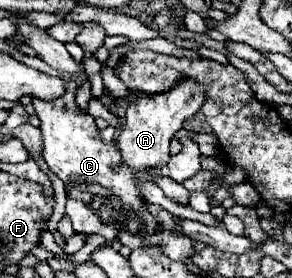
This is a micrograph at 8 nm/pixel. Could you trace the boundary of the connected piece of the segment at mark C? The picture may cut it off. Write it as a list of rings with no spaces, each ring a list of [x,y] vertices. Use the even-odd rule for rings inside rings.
[[[66,82],[66,96],[60,96],[56,100],[32,100],[32,106],[40,118],[40,130],[44,136],[44,160],[48,164],[48,168],[64,182],[66,186],[66,194],[68,194],[68,202],[66,202],[66,216],[72,222],[74,232],[86,232],[86,234],[100,234],[106,240],[112,240],[114,236],[120,236],[120,242],[128,248],[140,248],[140,246],[150,246],[150,244],[160,244],[166,252],[166,256],[170,256],[172,260],[184,260],[186,256],[192,254],[192,240],[186,236],[178,236],[172,234],[168,230],[162,230],[154,216],[146,212],[144,208],[144,200],[140,196],[140,192],[136,190],[136,178],[138,174],[132,172],[130,168],[120,164],[120,156],[118,150],[114,146],[114,142],[110,146],[106,146],[100,138],[100,130],[94,124],[94,118],[86,112],[82,112],[76,106],[76,86],[74,82]],[[114,166],[120,166],[120,172],[114,172]]]

